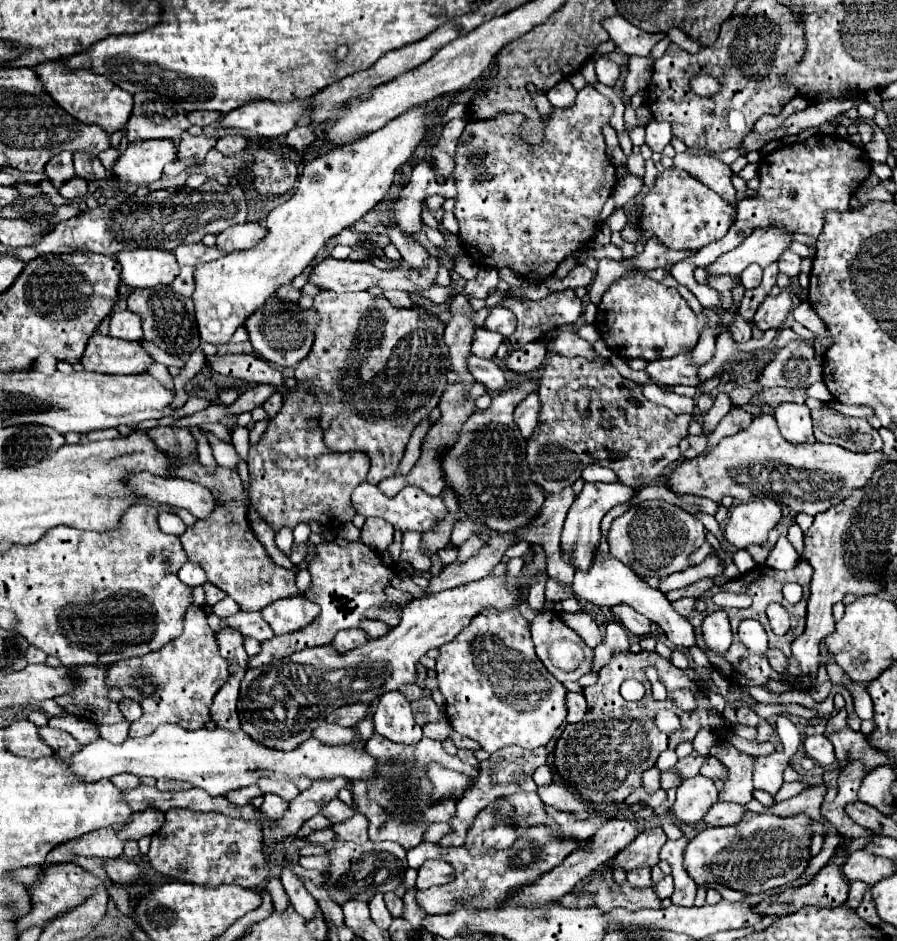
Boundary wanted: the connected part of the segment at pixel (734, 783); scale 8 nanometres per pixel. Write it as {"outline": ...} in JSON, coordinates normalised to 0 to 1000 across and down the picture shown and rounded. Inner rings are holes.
{"outline":[[[800,787],[793,795],[793,803],[802,806],[813,818],[813,827],[808,829],[806,840],[802,840],[802,852],[833,854],[839,848],[837,820],[839,820],[842,806],[822,799],[822,796],[810,787]]]}

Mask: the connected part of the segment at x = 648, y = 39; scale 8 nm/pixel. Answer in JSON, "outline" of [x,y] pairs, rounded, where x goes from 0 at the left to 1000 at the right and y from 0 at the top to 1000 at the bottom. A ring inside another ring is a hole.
{"outline":[[[683,17],[672,21],[672,30],[679,34],[686,49],[699,60],[724,60],[726,51],[741,38],[741,36],[724,36],[715,30],[708,30],[695,17]]]}

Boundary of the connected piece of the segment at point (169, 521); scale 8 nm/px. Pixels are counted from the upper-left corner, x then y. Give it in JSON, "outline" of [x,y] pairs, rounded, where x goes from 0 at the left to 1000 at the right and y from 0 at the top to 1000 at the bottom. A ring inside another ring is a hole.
{"outline":[[[177,546],[177,559],[182,565],[188,565],[188,567],[204,567],[207,562],[207,558],[195,546]]]}

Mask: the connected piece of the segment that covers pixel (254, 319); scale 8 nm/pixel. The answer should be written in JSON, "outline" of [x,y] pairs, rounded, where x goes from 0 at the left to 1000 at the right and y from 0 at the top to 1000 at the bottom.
{"outline":[[[302,315],[300,319],[295,319],[293,327],[287,327],[271,342],[271,346],[275,349],[278,363],[280,363],[282,372],[293,383],[298,383],[302,387],[327,391],[347,372],[347,366],[351,361],[351,338],[353,338],[351,336],[351,327],[338,329],[338,327],[333,327],[333,323],[327,323],[327,321],[313,319],[309,315]]]}

